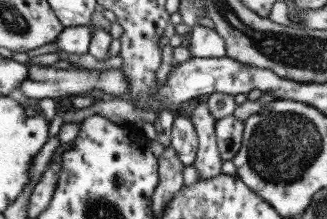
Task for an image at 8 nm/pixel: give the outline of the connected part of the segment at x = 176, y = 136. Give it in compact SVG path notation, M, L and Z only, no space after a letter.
M174 117L170 147L175 150L183 166L192 165L197 153L198 137L189 117Z

